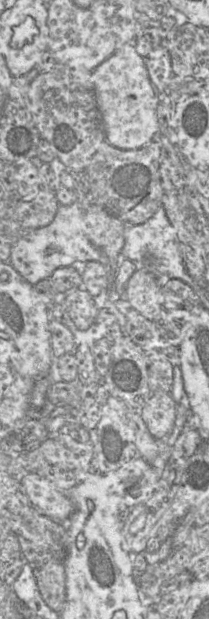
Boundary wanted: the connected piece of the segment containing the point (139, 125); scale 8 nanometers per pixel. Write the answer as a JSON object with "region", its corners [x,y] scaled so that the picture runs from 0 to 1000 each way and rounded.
{"region":[[[593,71],[440,115],[440,134],[507,228],[579,242],[646,242],[732,228],[761,213],[756,150],[718,132],[689,95],[632,71]]]}

